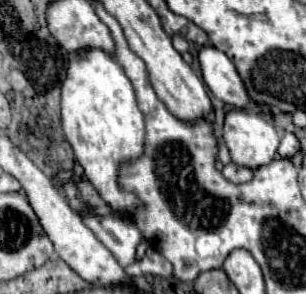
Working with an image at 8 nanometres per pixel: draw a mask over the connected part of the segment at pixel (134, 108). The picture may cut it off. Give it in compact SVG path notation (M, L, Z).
M87 48L71 56L61 90L61 124L75 158L85 170L85 178L99 190L103 200L119 210L119 216L129 216L131 210L141 206L135 194L119 188L117 168L121 162L133 162L143 154L145 122L131 80L105 50Z

